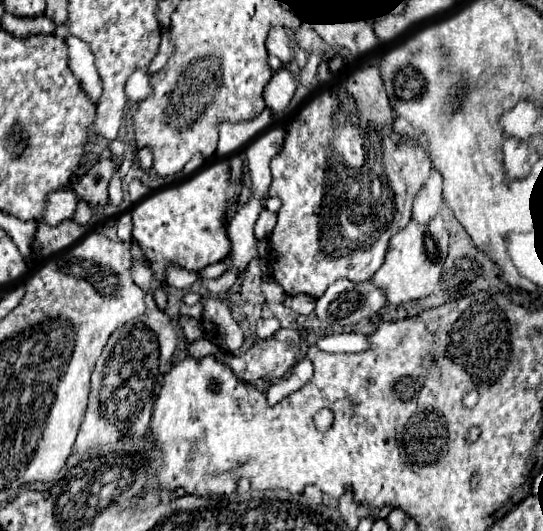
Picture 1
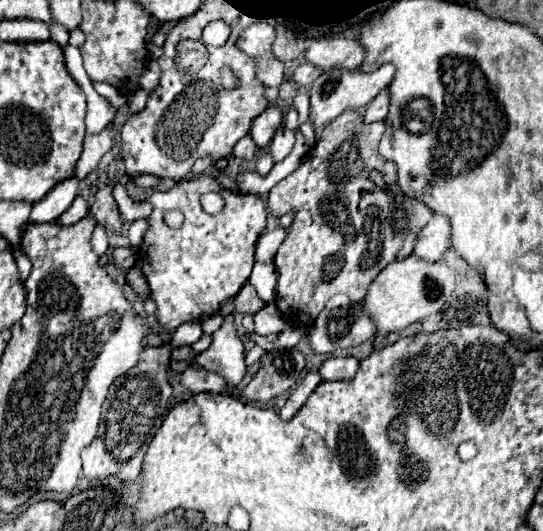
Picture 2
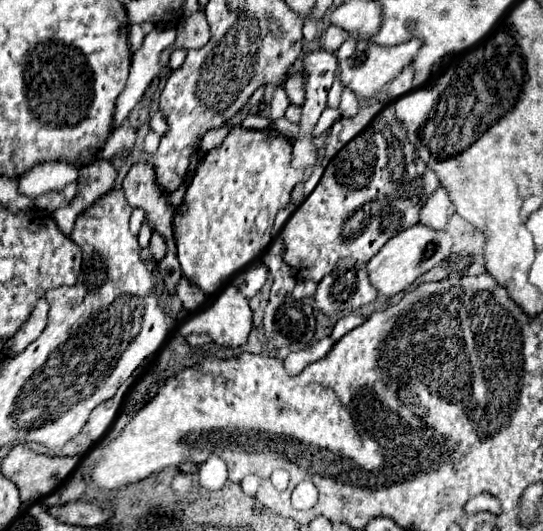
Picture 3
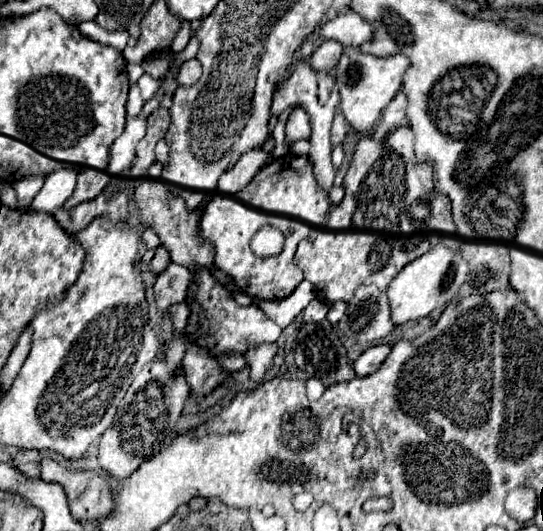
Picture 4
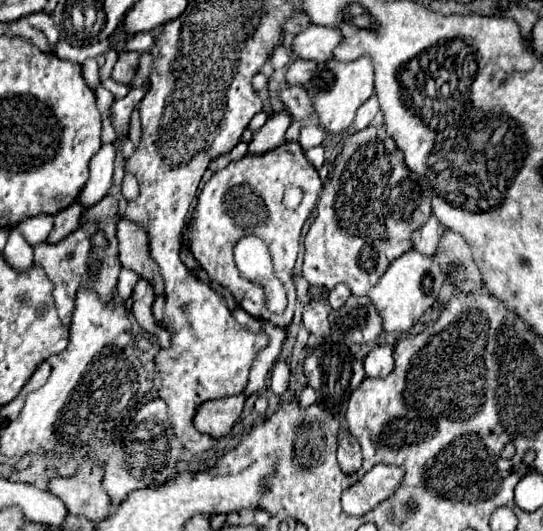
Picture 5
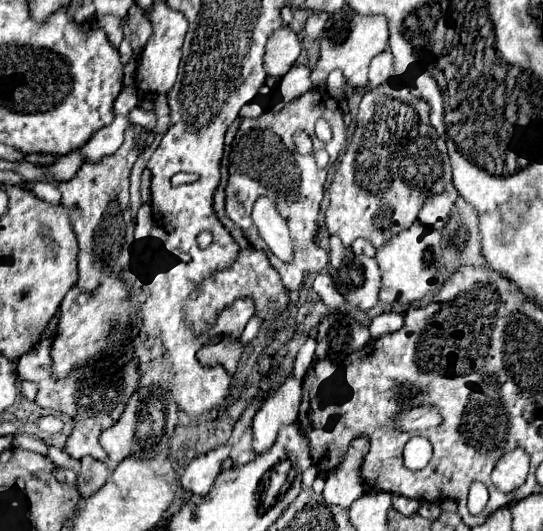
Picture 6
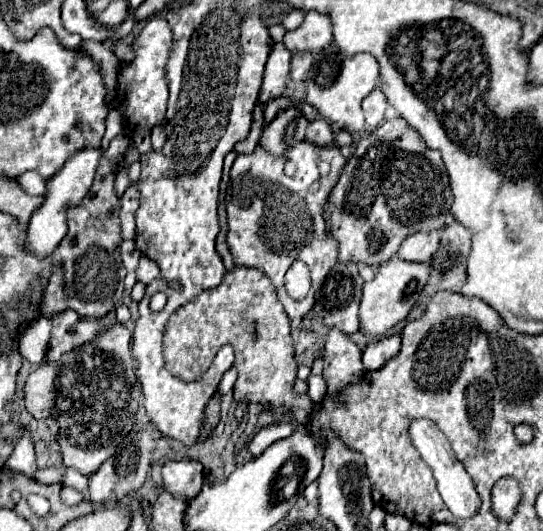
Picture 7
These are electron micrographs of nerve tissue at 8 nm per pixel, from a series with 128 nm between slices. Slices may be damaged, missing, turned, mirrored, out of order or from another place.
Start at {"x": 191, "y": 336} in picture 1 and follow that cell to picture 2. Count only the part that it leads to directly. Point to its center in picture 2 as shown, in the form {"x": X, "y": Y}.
{"x": 182, "y": 354}

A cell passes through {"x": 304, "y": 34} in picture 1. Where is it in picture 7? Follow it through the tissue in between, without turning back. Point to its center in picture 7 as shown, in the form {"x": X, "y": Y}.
{"x": 301, "y": 66}

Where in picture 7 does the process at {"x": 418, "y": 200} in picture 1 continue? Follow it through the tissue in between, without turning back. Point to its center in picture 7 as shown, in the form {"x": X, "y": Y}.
{"x": 421, "y": 247}

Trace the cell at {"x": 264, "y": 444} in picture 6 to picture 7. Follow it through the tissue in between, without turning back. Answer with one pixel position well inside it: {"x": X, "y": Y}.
{"x": 283, "y": 430}

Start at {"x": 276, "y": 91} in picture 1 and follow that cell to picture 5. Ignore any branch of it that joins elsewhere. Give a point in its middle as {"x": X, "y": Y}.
{"x": 271, "y": 136}

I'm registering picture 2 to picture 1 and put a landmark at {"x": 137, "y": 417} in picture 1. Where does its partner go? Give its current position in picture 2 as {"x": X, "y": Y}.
{"x": 141, "y": 439}

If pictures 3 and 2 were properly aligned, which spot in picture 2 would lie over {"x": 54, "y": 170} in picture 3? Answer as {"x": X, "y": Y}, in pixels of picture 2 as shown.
{"x": 19, "y": 201}

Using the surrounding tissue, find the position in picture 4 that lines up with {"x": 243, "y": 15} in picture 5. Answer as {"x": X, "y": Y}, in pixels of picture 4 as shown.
{"x": 272, "y": 9}

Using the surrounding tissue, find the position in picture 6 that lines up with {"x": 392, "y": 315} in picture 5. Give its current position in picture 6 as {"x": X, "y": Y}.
{"x": 398, "y": 280}

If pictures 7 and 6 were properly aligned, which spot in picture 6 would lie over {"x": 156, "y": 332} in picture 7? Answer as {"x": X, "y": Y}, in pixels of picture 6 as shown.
{"x": 168, "y": 302}

